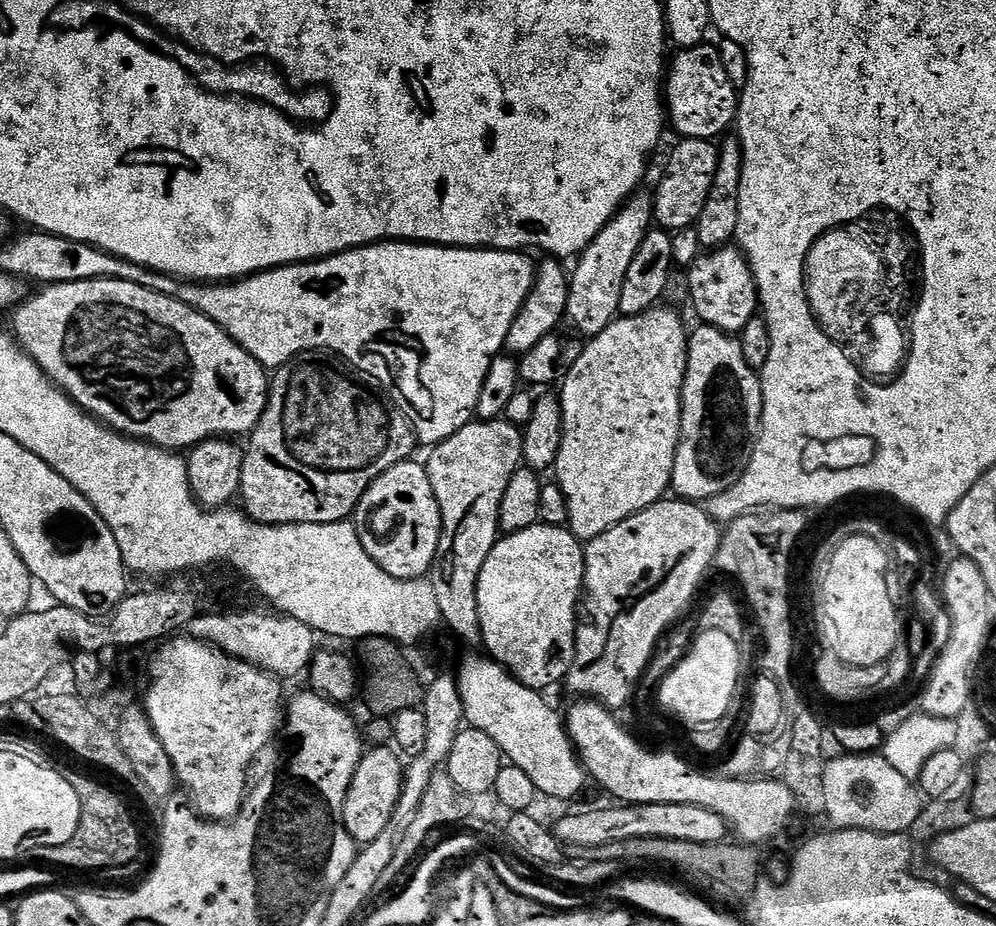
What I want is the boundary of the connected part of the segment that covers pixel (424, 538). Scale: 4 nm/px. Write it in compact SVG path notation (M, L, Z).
M415 459L403 460L398 466L390 466L362 494L354 513L356 533L370 558L378 562L386 574L399 580L418 580L427 577L436 561L436 551L440 541L442 518L438 510L438 502L434 498L434 486L430 486L428 469L423 463L415 464Z

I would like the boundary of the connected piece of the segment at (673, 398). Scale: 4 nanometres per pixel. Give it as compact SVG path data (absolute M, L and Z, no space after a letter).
M657 306L637 316L620 316L602 334L584 344L578 362L574 362L559 385L564 429L554 473L568 507L567 527L577 540L598 538L598 534L635 512L656 504L669 491L680 441L689 335L681 313L675 308Z

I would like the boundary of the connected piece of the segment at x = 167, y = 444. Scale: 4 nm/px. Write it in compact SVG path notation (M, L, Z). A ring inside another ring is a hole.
M87 280L86 282L66 282L65 284L50 284L39 289L40 292L29 295L23 304L17 304L12 316L11 335L17 344L23 348L25 354L31 356L32 361L44 371L44 375L66 393L83 412L88 413L95 420L120 432L123 436L130 436L133 440L143 440L149 444L155 444L158 448L169 450L191 450L196 445L215 440L217 438L241 438L247 437L258 426L262 414L266 410L270 376L264 367L256 361L250 353L222 326L218 326L206 314L186 306L176 296L167 296L161 292L150 290L146 286L134 286L134 282L122 282L121 280Z

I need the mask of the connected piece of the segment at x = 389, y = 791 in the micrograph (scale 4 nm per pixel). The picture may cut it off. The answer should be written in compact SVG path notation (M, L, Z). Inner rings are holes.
M369 747L358 762L358 770L354 770L354 778L350 782L350 790L346 790L346 802L342 806L344 825L357 845L374 842L374 838L393 827L391 824L400 801L404 770L401 757L391 747Z

